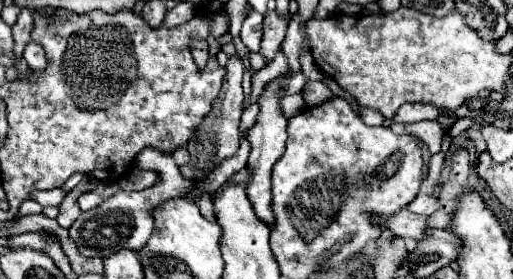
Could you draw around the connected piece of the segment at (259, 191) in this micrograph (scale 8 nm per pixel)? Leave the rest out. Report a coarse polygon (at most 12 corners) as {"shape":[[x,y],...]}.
{"shape":[[279,81],[261,95],[249,129],[247,197],[259,221],[275,223],[271,169],[285,151]]}

